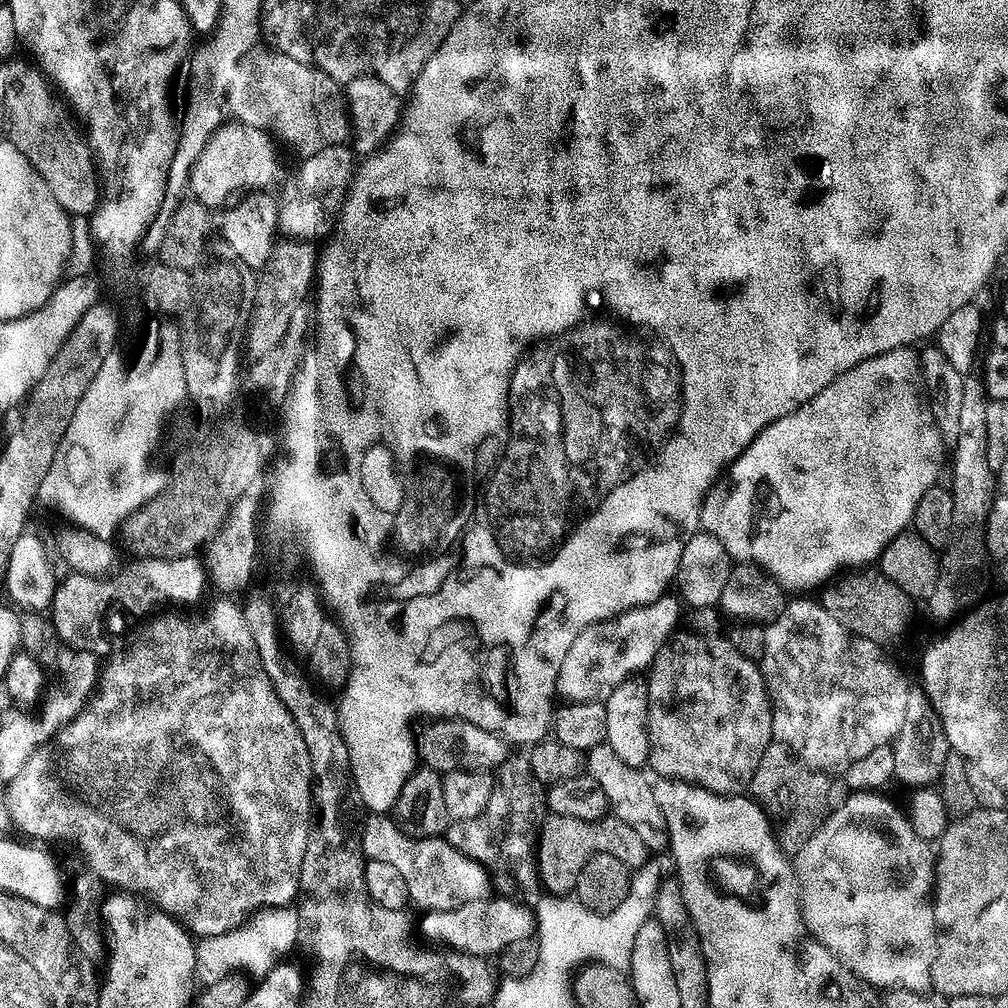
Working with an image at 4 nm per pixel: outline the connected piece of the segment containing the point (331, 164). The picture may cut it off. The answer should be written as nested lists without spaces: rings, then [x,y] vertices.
[[[347,143],[338,146],[326,146],[316,156],[309,156],[296,172],[296,177],[284,188],[284,197],[278,200],[276,222],[279,231],[285,237],[316,242],[316,239],[327,237],[333,231],[340,214],[340,206],[354,171],[354,152]]]

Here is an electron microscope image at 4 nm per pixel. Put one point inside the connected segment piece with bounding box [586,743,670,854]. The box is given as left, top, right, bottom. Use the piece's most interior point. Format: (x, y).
(630, 796)

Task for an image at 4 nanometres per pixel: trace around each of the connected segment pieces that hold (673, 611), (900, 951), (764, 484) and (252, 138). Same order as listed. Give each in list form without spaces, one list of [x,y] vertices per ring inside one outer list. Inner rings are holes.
[[[665,594],[646,606],[613,616],[611,620],[588,624],[572,637],[566,654],[555,669],[555,691],[557,688],[564,695],[563,699],[573,704],[587,700],[603,701],[618,683],[636,672],[638,664],[643,669],[651,665],[657,650],[677,631],[679,620],[681,623],[681,601],[675,595]]]
[[[852,792],[841,802],[833,807],[824,818],[824,823],[806,843],[800,845],[794,856],[794,880],[798,885],[798,905],[800,918],[804,928],[810,936],[818,941],[834,958],[842,962],[844,968],[849,968],[854,975],[866,984],[871,984],[877,990],[889,988],[905,988],[914,992],[927,993],[932,988],[930,966],[932,953],[936,946],[936,924],[932,910],[932,889],[934,887],[934,852],[931,847],[910,826],[907,815],[900,812],[884,797],[884,794],[875,792]]]
[[[915,347],[895,348],[886,354],[878,354],[874,358],[866,358],[858,362],[858,366],[846,370],[846,374],[830,382],[830,386],[814,394],[814,398],[800,404],[798,410],[766,426],[764,431],[754,438],[754,442],[750,442],[750,446],[745,448],[740,457],[730,465],[730,474],[712,485],[700,508],[700,528],[709,532],[714,538],[718,538],[718,542],[726,546],[733,561],[756,564],[763,572],[774,577],[781,588],[785,590],[793,588],[796,591],[793,593],[796,594],[807,593],[804,592],[807,588],[819,589],[841,570],[860,570],[871,565],[868,564],[871,560],[872,563],[879,561],[880,555],[884,553],[884,547],[911,525],[914,510],[918,510],[918,502],[922,502],[922,494],[936,487],[936,475],[942,467],[941,461],[916,460],[916,439],[927,434],[930,424],[930,416],[926,411],[926,396],[920,393],[923,388],[926,388],[926,384],[922,379],[920,357]]]
[[[239,122],[228,123],[221,123],[212,132],[212,136],[202,146],[192,171],[188,173],[188,192],[191,199],[205,204],[210,210],[220,207],[223,209],[229,203],[228,195],[231,192],[267,189],[267,184],[276,176],[276,152],[272,149],[274,142],[268,133]]]

